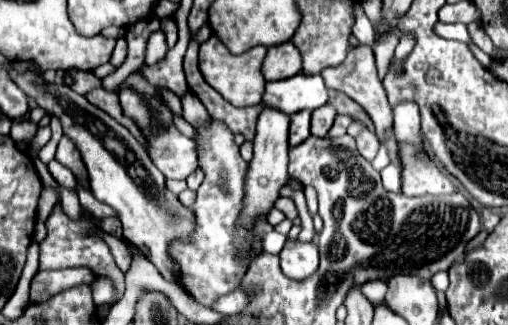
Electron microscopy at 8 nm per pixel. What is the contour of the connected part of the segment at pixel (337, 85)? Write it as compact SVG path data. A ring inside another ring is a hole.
M359 44L359 46L351 46L347 50L347 56L341 64L337 66L329 66L329 68L323 68L321 70L321 78L325 82L327 88L333 88L333 90L339 90L339 92L345 92L349 98L353 98L355 102L359 102L367 114L371 116L373 124L375 124L375 130L379 136L385 134L385 130L391 128L393 124L393 110L387 102L387 94L385 94L385 88L381 84L381 80L377 78L377 70L375 70L375 56L373 56L373 50L371 46L365 46L365 44Z

